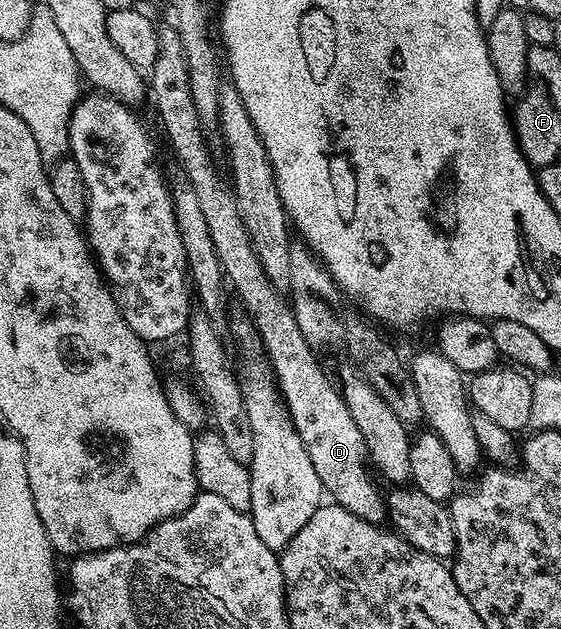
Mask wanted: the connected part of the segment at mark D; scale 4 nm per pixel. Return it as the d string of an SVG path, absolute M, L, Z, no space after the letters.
M162 27L157 34L157 57L147 76L147 92L165 127L165 136L177 155L176 163L191 182L195 198L199 198L199 206L203 210L203 218L207 218L207 230L211 230L211 242L215 242L215 254L225 272L225 279L232 291L233 288L237 291L246 308L244 311L253 321L261 345L265 347L269 365L273 368L281 399L285 401L285 408L293 419L299 438L303 438L303 446L307 446L311 466L315 466L315 474L319 474L319 482L328 499L367 522L384 525L387 520L387 500L383 492L381 496L373 481L375 476L367 459L363 434L351 418L341 392L325 377L313 353L316 351L303 338L303 330L299 330L299 322L295 322L295 314L286 297L271 283L267 274L263 274L259 254L255 254L255 246L251 246L251 234L247 234L247 226L243 226L243 218L239 218L237 197L233 195L230 181L221 177L209 153L209 144L204 136L206 133L196 113L194 99L191 98L188 78L187 58L183 54L183 42L179 40L176 27Z

